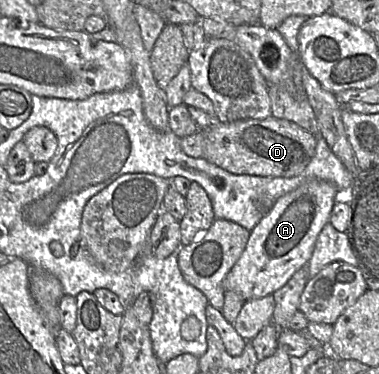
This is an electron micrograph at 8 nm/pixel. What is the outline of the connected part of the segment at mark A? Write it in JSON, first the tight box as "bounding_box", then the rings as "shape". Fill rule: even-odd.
{"bounding_box":[224,179,337,301],"shape":[[[311,179],[295,190],[280,197],[268,213],[250,232],[247,245],[224,279],[225,291],[234,291],[244,301],[272,295],[283,287],[289,279],[302,267],[308,265],[316,240],[323,227],[329,223],[330,215],[336,203],[337,188],[328,181]]]}

